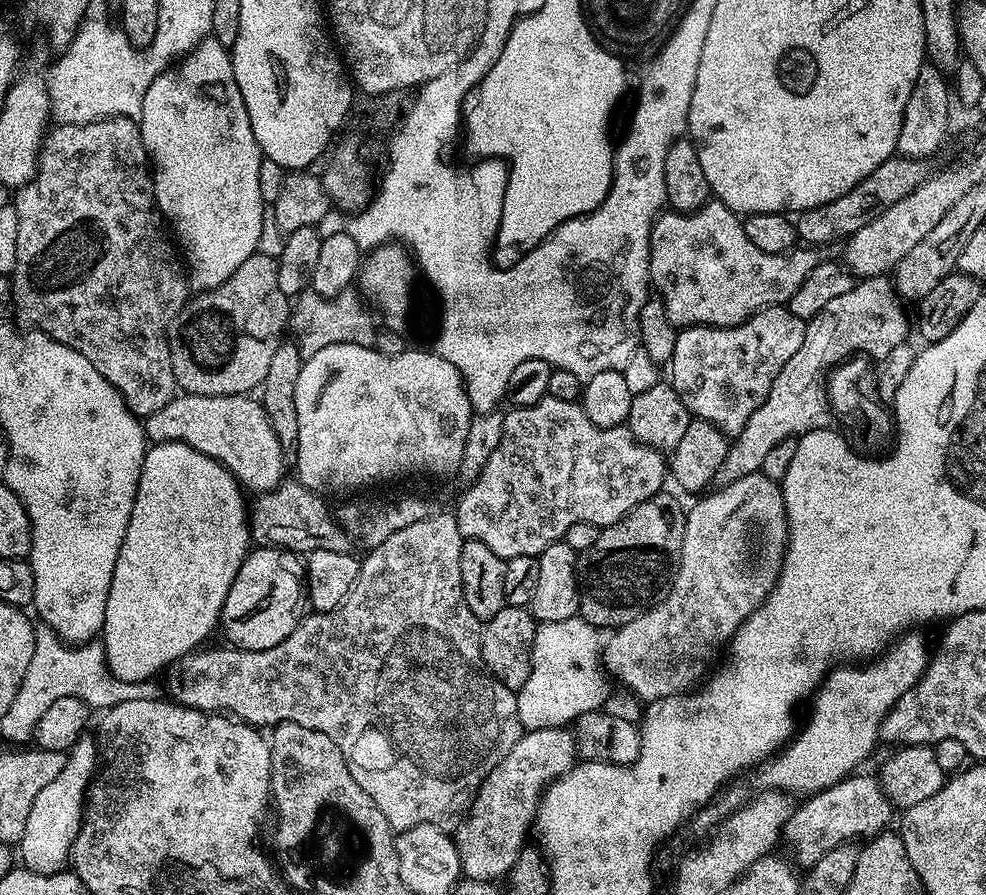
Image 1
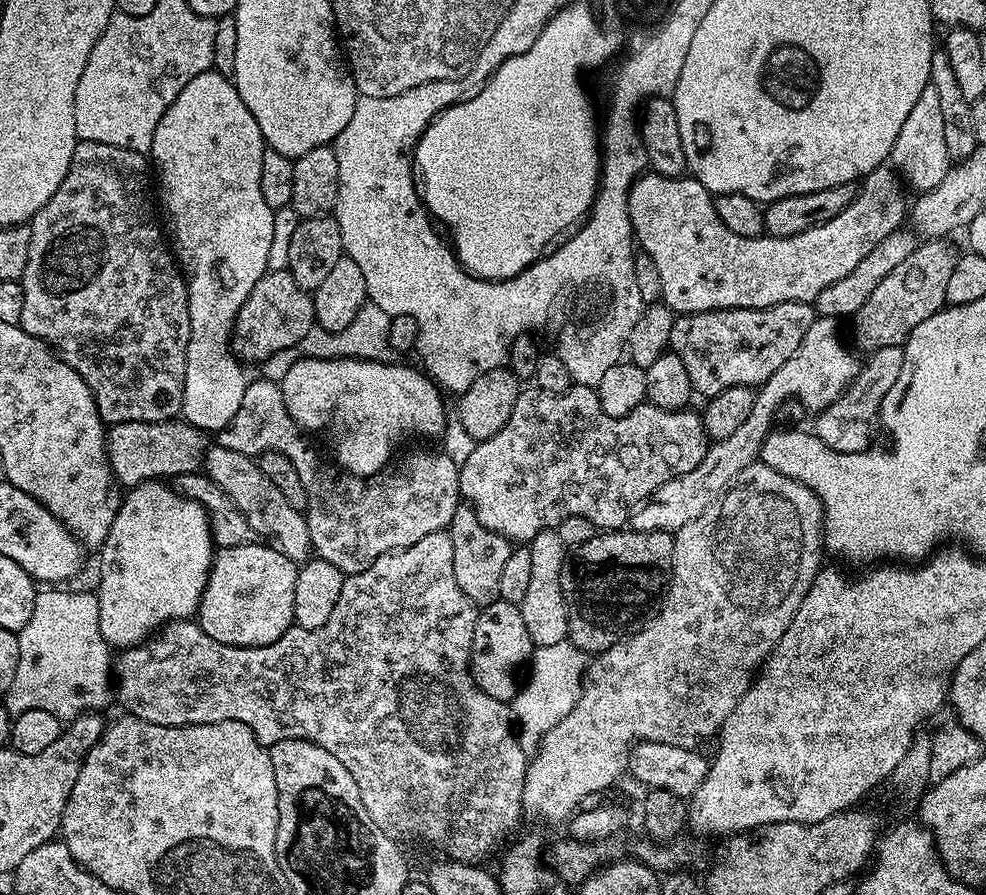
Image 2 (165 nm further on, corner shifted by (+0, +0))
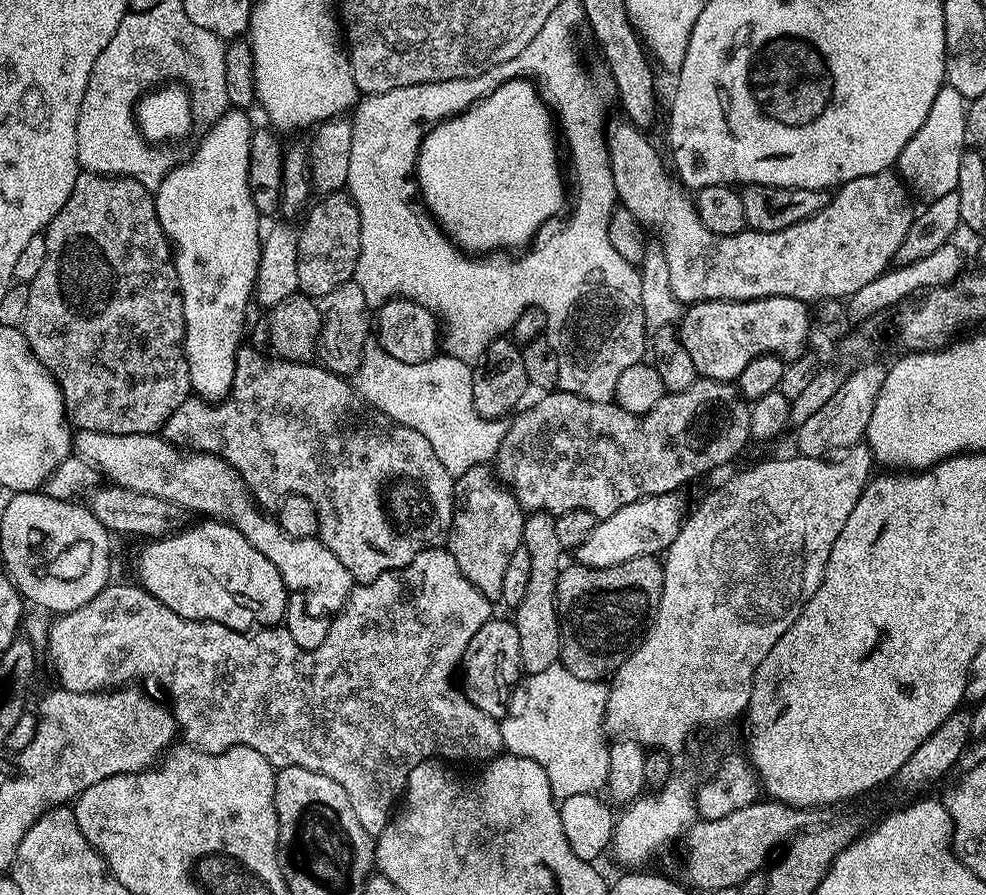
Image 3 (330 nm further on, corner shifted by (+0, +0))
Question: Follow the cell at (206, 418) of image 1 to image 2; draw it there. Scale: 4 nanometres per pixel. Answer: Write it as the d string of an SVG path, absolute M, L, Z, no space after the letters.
M180 418L147 424L146 422L122 422L113 424L106 432L108 465L117 485L125 489L137 488L147 480L175 478L184 472L197 471L203 465L210 447L209 437L193 424Z

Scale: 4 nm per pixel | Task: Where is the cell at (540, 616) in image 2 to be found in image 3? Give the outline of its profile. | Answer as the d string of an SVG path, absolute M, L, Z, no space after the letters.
M528 512L524 517L523 548L530 550L530 583L526 598L514 610L514 623L518 630L520 667L528 676L542 674L560 658L560 615L556 612L556 583L562 571L560 555L566 549L558 542L556 517L551 512Z

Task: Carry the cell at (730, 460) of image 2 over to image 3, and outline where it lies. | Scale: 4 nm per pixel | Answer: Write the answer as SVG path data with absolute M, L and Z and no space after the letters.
M680 492L648 496L645 500L627 504L622 510L603 517L594 526L594 534L590 534L582 546L575 548L574 556L580 559L577 561L585 568L609 568L630 562L630 558L667 552L674 538L678 538L680 525L686 519L680 498Z

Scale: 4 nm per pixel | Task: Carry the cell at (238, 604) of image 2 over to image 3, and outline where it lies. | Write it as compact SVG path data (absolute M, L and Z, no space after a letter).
M204 518L199 522L201 524L192 524L185 532L165 534L145 543L148 545L141 550L140 561L136 564L140 587L158 598L158 602L170 606L170 610L182 618L218 622L239 632L279 625L284 619L284 611L288 609L290 593L282 582L282 574L278 574L278 566L274 566L266 554L254 550L254 546L250 546L233 524L225 524L215 518Z

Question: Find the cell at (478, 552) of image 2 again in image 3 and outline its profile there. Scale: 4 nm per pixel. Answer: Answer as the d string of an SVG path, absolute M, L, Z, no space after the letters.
M479 464L455 477L456 509L452 511L452 530L446 537L446 547L464 577L487 600L496 602L502 594L510 557L523 545L526 512L516 501L511 487L505 486L501 477L490 469L488 464Z

